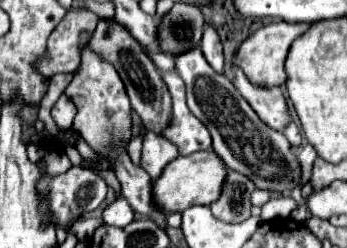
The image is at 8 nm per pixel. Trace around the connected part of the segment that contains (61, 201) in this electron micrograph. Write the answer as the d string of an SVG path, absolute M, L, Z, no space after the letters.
M73 166L65 174L53 178L49 188L51 212L55 222L61 222L65 228L83 212L95 210L107 194L107 182L95 166Z

